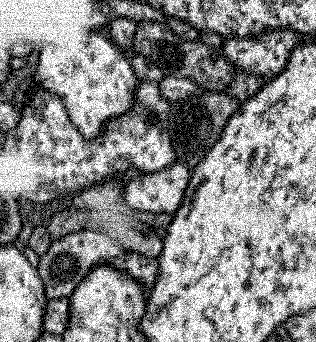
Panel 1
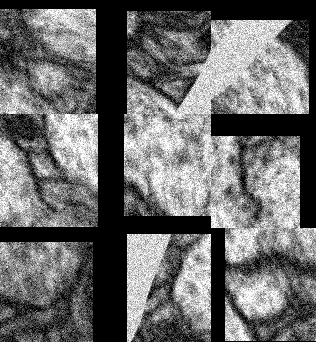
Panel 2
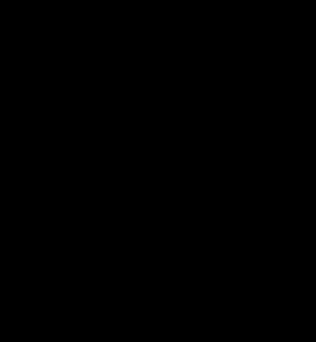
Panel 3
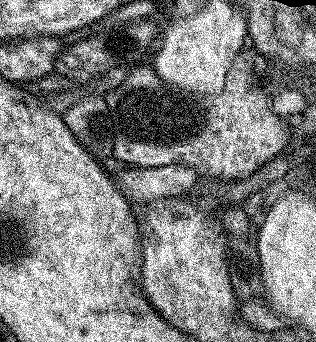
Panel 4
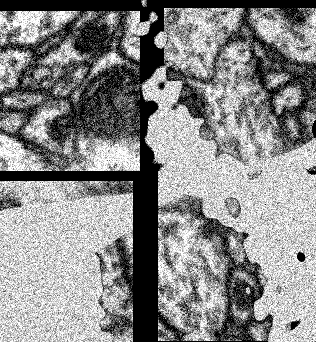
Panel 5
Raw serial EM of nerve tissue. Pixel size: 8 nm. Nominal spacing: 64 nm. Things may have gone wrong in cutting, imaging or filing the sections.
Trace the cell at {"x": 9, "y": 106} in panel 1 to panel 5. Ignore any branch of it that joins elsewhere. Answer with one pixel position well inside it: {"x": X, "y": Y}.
{"x": 288, "y": 100}

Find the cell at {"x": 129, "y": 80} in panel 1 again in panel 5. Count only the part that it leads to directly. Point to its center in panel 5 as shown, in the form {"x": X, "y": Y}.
{"x": 182, "y": 36}

